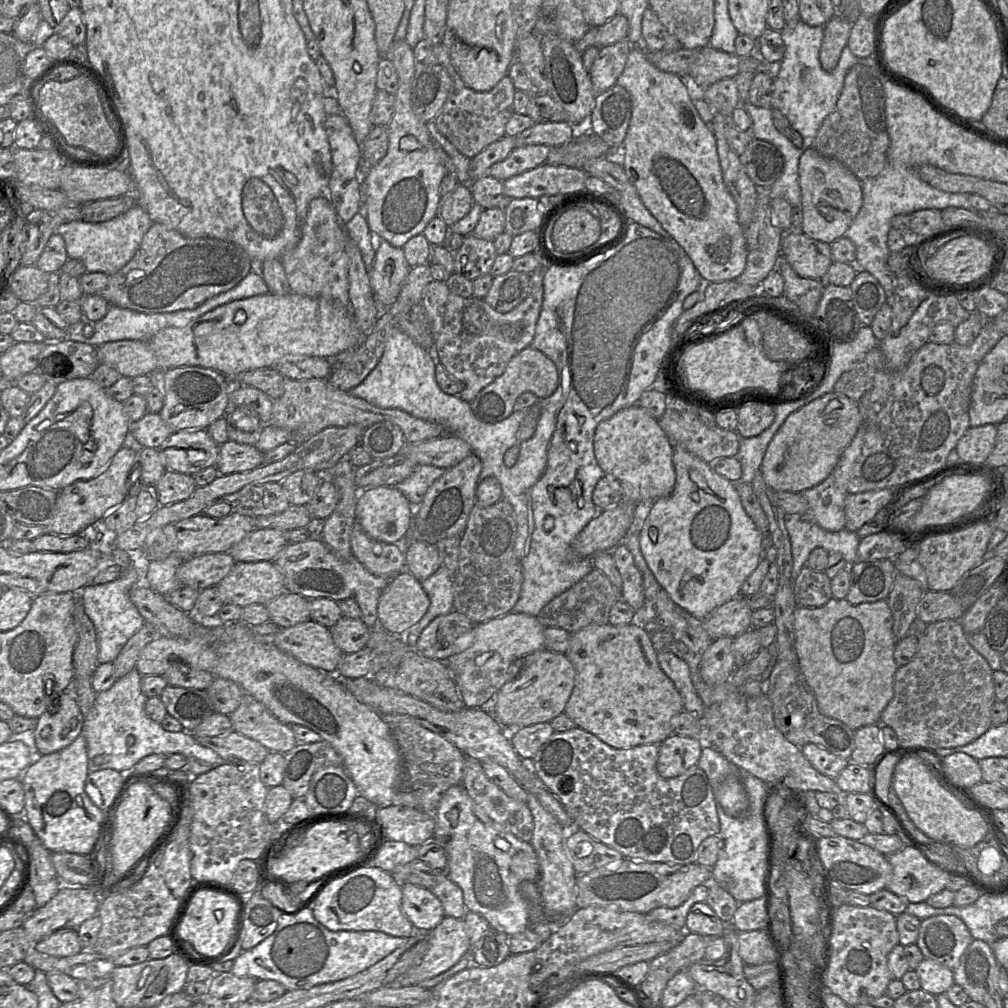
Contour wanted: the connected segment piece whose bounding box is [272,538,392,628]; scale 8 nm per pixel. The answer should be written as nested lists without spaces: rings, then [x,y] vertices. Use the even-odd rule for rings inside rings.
[[[320,538],[288,543],[272,561],[283,574],[286,591],[299,594],[309,600],[354,599],[361,610],[360,619],[370,628],[378,625],[378,601],[392,577],[371,573],[354,555],[348,559],[338,558]]]

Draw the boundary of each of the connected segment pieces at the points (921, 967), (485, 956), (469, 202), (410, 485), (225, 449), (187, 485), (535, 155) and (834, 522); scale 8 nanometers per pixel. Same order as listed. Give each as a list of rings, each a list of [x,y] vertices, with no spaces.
[[[924,957],[915,969],[921,988],[935,996],[945,993],[954,984],[954,973],[945,965]]]
[[[489,928],[471,949],[472,961],[481,967],[494,967],[509,955],[508,935]]]
[[[459,183],[452,192],[441,198],[438,216],[451,227],[470,212],[474,203],[470,185]]]
[[[417,466],[406,479],[394,487],[408,499],[413,507],[417,507],[429,487],[445,470],[436,466]]]
[[[228,440],[219,446],[219,455],[215,463],[219,474],[244,472],[264,464],[264,453],[255,445],[240,444]]]
[[[167,470],[155,484],[160,505],[170,505],[188,499],[197,485],[192,475]]]
[[[525,145],[516,147],[506,159],[491,166],[489,175],[505,181],[525,171],[546,163],[553,147],[548,145]]]
[[[832,473],[822,483],[801,494],[809,506],[802,519],[808,519],[830,532],[845,529],[845,499],[849,493],[836,487]]]

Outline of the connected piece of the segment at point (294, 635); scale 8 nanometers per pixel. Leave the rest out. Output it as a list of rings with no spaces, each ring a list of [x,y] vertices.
[[[308,620],[287,628],[280,628],[273,643],[279,650],[293,656],[300,662],[326,673],[334,673],[343,652],[335,645],[330,629]]]

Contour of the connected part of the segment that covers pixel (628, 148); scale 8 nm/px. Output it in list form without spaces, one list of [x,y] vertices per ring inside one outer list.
[[[631,45],[631,50],[624,70],[618,77],[616,84],[624,87],[630,93],[632,98],[632,116],[618,158],[629,176],[631,183],[634,185],[642,203],[659,221],[670,236],[684,249],[705,283],[737,279],[745,270],[747,263],[748,251],[746,246],[745,230],[738,222],[737,204],[723,181],[715,136],[709,125],[703,122],[699,116],[690,96],[690,85],[692,84],[690,82],[686,82],[676,74],[664,72],[655,67],[649,61],[645,52],[639,49],[636,45]]]

